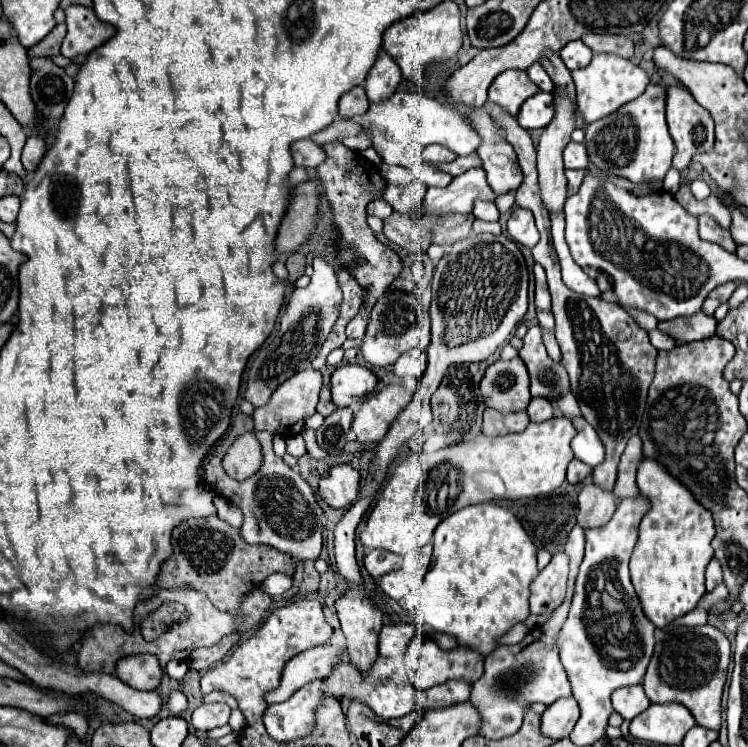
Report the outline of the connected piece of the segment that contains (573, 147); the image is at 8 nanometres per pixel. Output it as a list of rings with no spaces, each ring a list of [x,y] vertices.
[[[570,142],[564,148],[564,166],[566,168],[588,168],[588,154],[586,154],[586,146],[584,144],[576,144]]]

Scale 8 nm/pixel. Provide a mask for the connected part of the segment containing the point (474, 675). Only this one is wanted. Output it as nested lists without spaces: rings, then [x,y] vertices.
[[[416,634],[412,638],[412,642],[408,644],[404,664],[406,664],[406,674],[408,674],[410,682],[418,690],[428,690],[428,688],[432,688],[436,684],[444,684],[446,680],[452,680],[452,678],[464,678],[468,682],[476,682],[484,672],[484,656],[480,656],[480,652],[476,652],[472,648],[464,648],[464,646],[458,646],[458,648],[446,652],[432,638],[420,636],[420,634]]]

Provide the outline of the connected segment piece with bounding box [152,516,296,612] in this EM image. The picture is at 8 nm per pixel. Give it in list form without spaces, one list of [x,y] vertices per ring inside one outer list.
[[[218,516],[208,518],[188,518],[182,526],[172,530],[172,556],[162,564],[160,574],[152,586],[156,588],[178,588],[188,584],[194,590],[208,594],[218,610],[236,612],[244,594],[260,586],[260,582],[272,572],[294,574],[294,560],[278,552],[272,546],[250,546],[240,538],[240,532],[228,526]]]

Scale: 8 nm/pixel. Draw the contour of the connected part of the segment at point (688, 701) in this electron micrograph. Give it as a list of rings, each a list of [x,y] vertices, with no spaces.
[[[688,626],[670,628],[662,640],[656,642],[652,662],[644,676],[644,690],[650,702],[666,704],[678,702],[684,704],[696,724],[708,730],[720,730],[720,700],[726,684],[728,664],[732,658],[730,642],[716,626],[698,626],[690,630]]]

